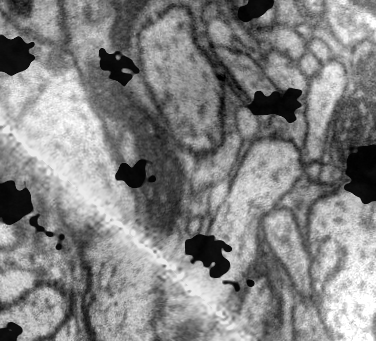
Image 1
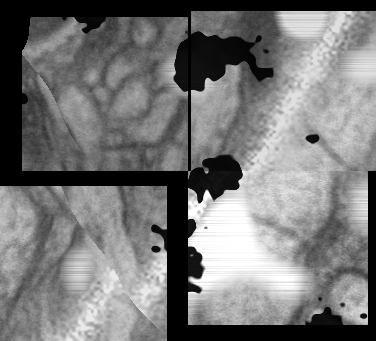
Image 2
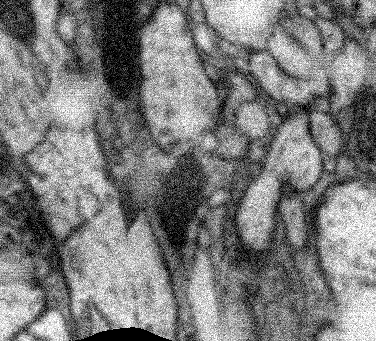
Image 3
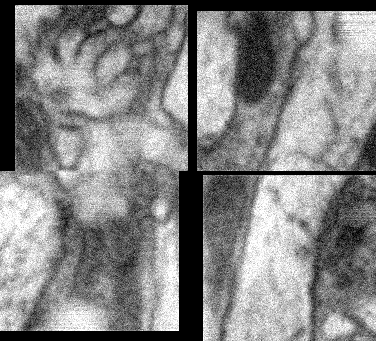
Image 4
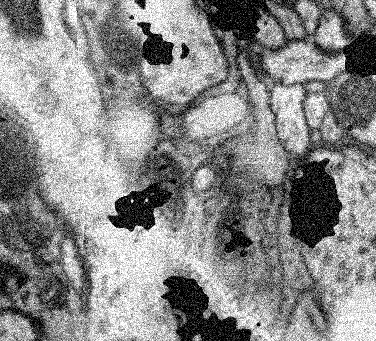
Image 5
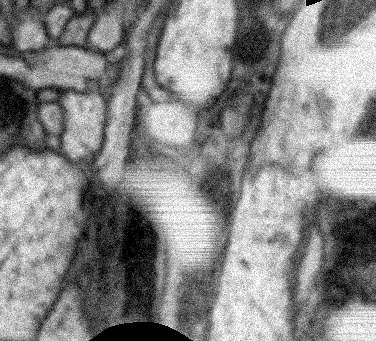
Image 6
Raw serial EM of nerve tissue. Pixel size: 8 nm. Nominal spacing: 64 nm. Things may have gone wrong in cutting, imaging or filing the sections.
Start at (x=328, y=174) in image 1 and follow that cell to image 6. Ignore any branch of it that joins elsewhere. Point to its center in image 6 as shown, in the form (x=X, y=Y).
(x=30, y=129)

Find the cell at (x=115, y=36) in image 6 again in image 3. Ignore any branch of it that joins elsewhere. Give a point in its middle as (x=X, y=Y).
(x=290, y=55)

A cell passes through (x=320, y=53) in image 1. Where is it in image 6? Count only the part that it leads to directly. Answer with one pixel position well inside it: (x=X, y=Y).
(x=54, y=21)

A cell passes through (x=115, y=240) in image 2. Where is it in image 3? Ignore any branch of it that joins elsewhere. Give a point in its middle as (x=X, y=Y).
(x=294, y=159)

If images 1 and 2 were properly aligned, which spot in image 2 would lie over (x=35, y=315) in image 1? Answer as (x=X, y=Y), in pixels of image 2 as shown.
(x=359, y=300)

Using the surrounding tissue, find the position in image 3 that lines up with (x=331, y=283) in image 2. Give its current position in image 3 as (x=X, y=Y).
(x=44, y=283)

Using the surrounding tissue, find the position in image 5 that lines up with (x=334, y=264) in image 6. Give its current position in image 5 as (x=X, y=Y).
(x=51, y=269)

